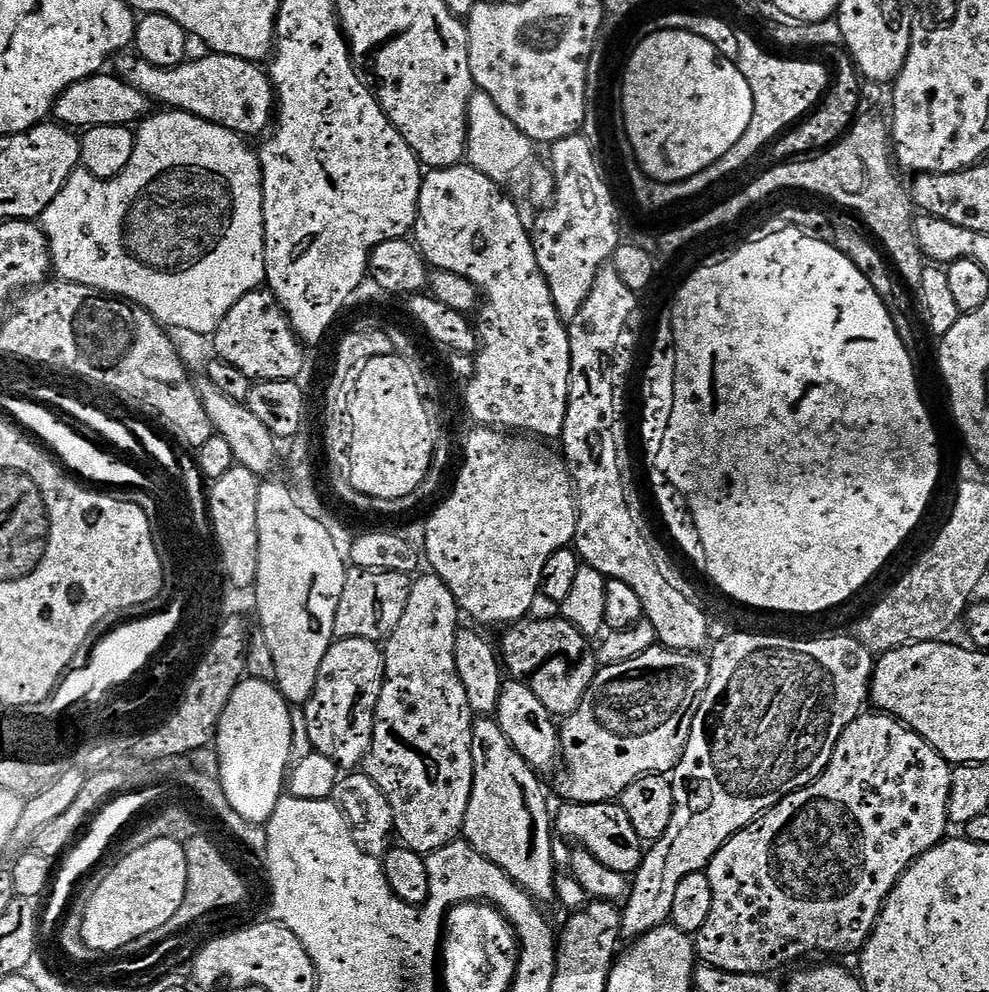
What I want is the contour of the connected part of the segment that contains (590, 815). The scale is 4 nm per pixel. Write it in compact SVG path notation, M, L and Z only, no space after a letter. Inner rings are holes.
M571 802L561 803L561 808L554 812L554 832L559 839L571 842L573 845L584 848L602 866L606 866L615 872L634 874L640 869L641 862L644 861L645 845L638 834L634 834L634 825L630 823L630 818L626 818L626 810L618 802L594 802L593 804L573 804Z

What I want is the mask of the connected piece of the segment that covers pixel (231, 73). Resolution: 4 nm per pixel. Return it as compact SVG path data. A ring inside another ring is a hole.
M120 54L115 57L114 72L134 86L134 90L142 90L149 101L157 100L165 109L189 112L245 138L269 131L274 120L274 89L269 73L265 69L263 72L259 63L215 54L191 60L173 68L159 68L135 54Z

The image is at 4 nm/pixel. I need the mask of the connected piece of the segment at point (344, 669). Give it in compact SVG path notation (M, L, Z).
M366 638L333 639L322 666L318 666L318 678L314 682L314 694L303 705L304 732L308 735L311 751L326 754L341 770L356 770L364 763L364 755L370 742L370 717L380 696L380 683L384 680L384 654L381 645Z

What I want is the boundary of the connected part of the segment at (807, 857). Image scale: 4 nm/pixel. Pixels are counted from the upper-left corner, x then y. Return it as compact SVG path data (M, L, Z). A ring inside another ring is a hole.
M879 710L871 711L865 711L846 726L842 738L838 738L838 746L834 746L834 754L826 770L822 770L818 779L807 784L802 790L782 798L782 802L778 802L773 808L763 812L753 824L734 834L722 845L718 854L714 854L706 869L712 895L710 914L694 936L694 951L703 963L723 972L763 976L776 974L783 964L792 964L803 956L814 955L815 952L859 953L874 930L880 911L888 901L888 895L907 874L909 866L945 839L944 831L950 828L948 803L952 789L953 765L944 760L942 754L938 754L938 750L934 750L934 746L930 746L930 742L926 742L926 738L919 736L913 728L907 728L902 721L895 720L893 716Z

